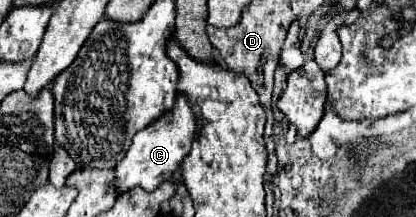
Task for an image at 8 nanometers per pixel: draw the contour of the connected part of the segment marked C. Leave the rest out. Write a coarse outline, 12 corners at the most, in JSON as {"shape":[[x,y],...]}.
{"shape":[[187,96],[133,138],[115,188],[155,190],[197,136]]}

